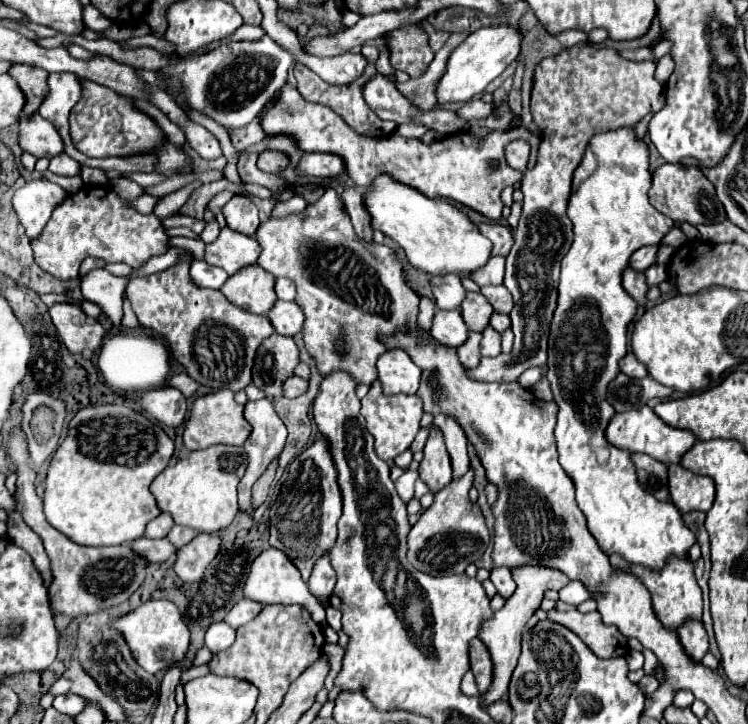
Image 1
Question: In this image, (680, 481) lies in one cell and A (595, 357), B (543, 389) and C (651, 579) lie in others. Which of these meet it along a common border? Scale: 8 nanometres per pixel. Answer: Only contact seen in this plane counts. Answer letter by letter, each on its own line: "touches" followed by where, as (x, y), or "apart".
A: touches (676, 507)
B: apart
C: apart

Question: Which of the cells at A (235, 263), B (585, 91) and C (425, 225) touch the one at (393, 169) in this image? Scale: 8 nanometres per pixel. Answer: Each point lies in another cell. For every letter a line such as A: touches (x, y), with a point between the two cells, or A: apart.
A: apart
B: touches (536, 152)
C: touches (412, 188)

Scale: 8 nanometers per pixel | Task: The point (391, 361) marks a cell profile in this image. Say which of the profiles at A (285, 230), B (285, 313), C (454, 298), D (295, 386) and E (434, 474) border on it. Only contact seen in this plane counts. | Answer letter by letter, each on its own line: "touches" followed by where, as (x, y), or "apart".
A: touches (376, 363)
B: apart
C: apart
D: apart
E: apart

